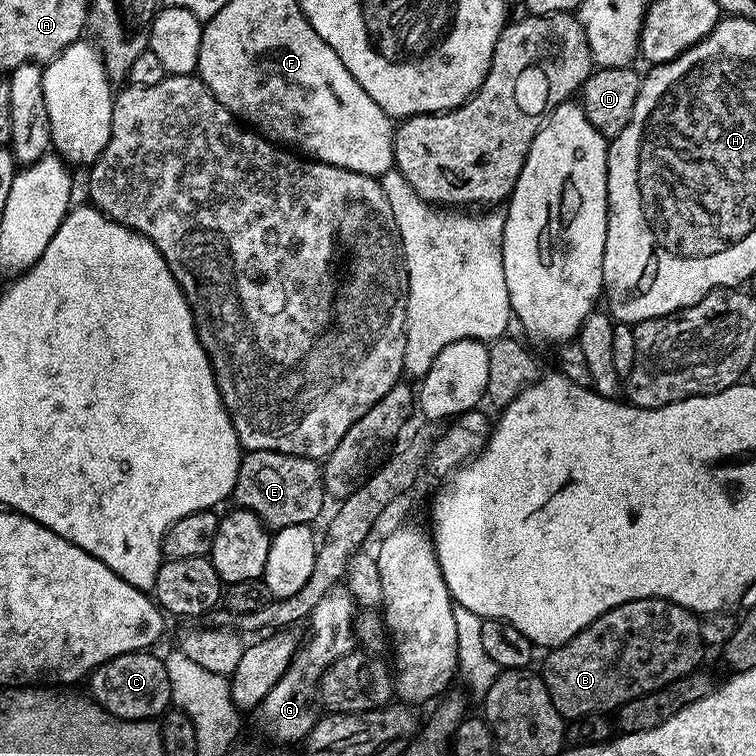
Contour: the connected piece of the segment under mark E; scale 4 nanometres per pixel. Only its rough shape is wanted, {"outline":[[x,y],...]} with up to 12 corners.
{"outline":[[274,450],[240,457],[234,500],[269,529],[311,525],[321,465]]}

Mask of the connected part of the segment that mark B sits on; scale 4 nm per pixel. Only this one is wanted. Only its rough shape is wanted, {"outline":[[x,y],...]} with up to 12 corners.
{"outline":[[614,606],[545,655],[554,710],[615,713],[701,667],[697,613]]}

